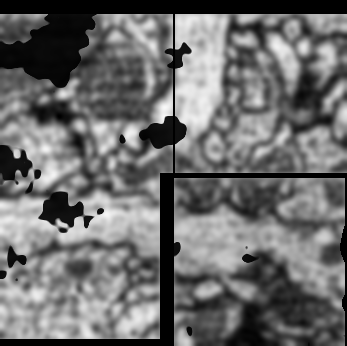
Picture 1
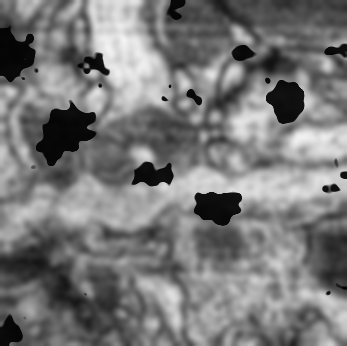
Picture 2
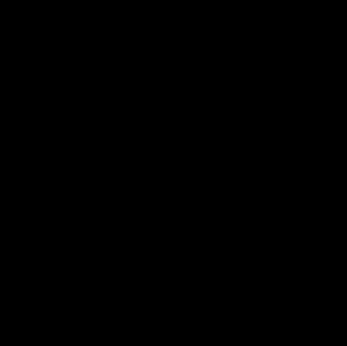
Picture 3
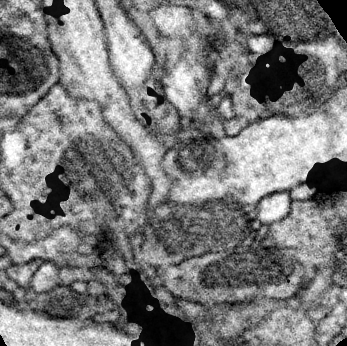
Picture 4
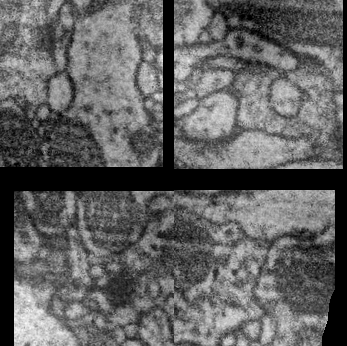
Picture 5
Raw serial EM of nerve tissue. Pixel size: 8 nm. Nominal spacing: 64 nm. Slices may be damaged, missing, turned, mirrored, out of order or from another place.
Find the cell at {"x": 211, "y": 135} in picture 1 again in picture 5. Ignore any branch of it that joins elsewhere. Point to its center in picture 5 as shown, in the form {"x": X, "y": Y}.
{"x": 60, "y": 88}

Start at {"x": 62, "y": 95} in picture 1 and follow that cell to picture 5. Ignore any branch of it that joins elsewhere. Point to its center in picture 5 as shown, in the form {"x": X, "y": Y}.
{"x": 217, "y": 27}

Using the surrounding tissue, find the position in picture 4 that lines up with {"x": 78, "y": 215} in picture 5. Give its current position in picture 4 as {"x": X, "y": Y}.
{"x": 187, "y": 258}

